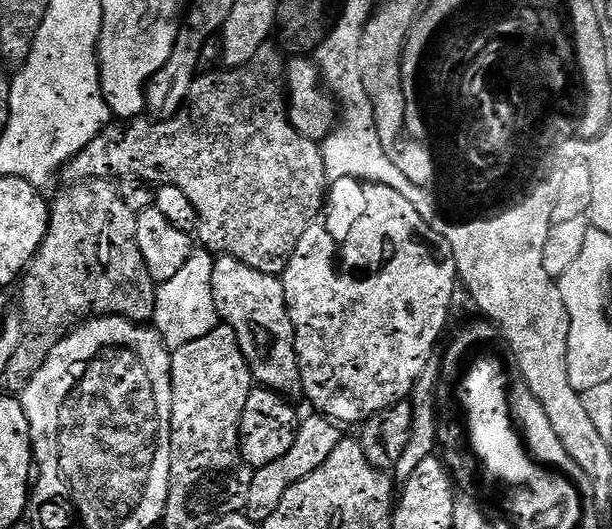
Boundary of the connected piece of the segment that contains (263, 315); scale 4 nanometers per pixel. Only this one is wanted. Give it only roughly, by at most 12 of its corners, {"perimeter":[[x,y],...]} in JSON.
{"perimeter":[[218,256],[217,316],[254,382],[300,394],[281,277]]}

